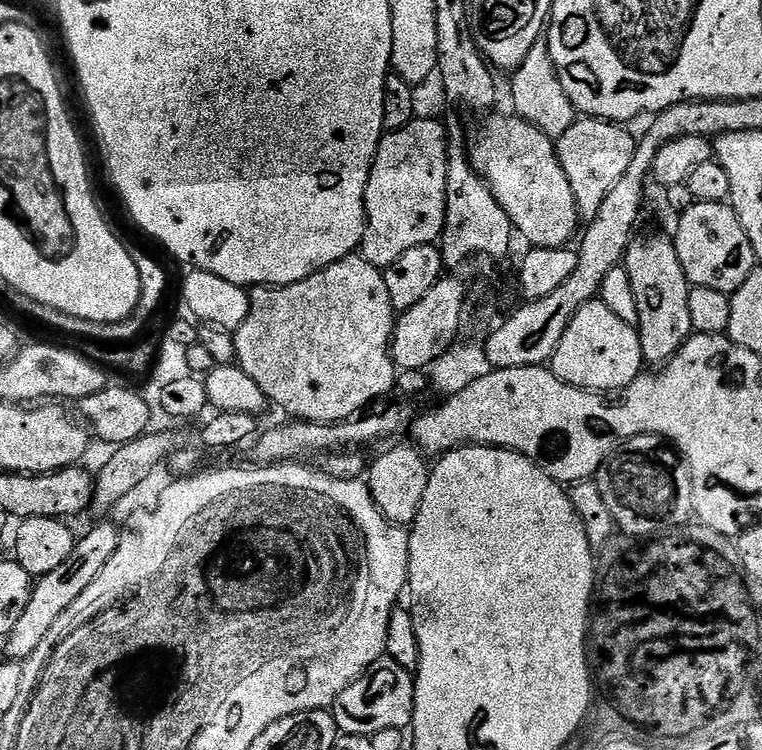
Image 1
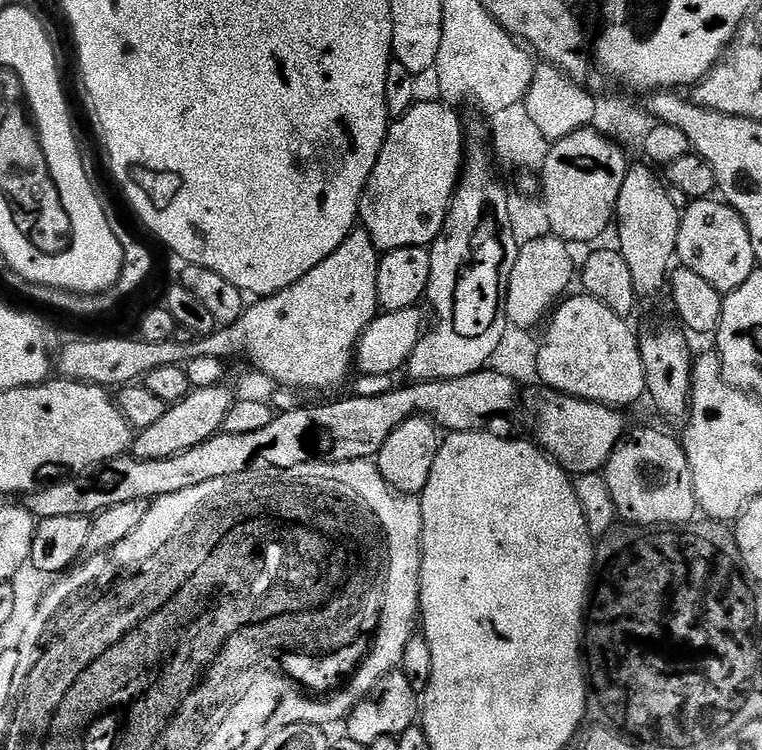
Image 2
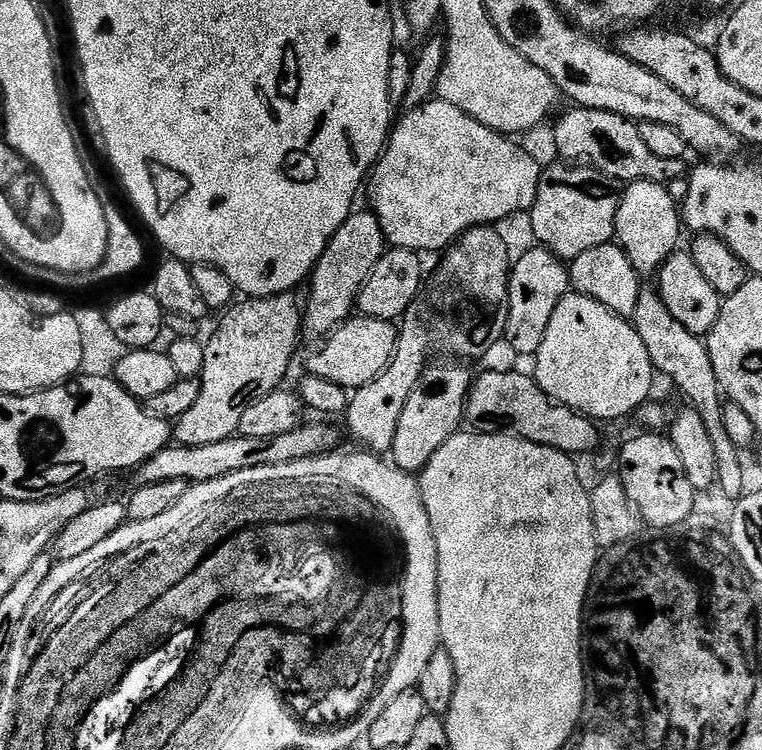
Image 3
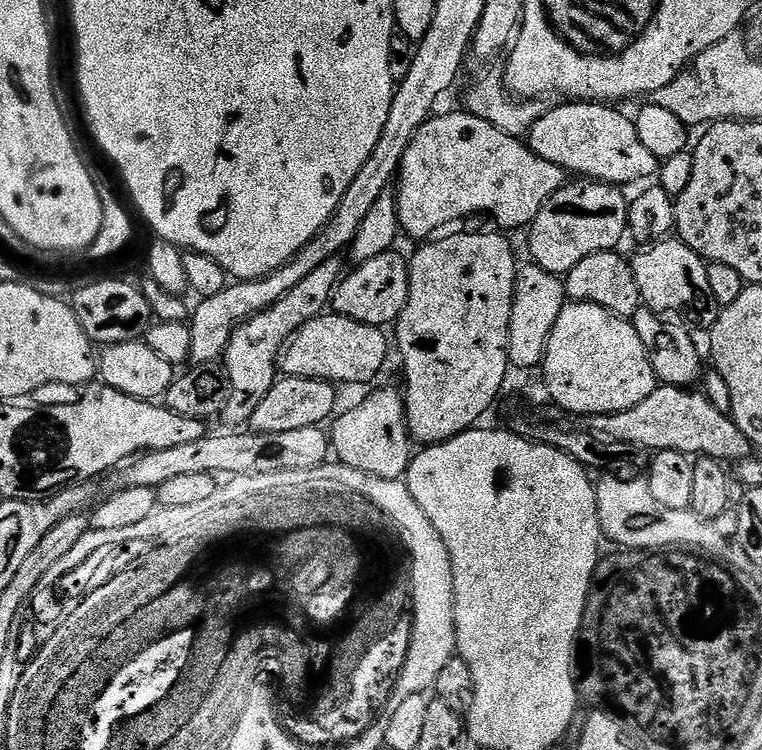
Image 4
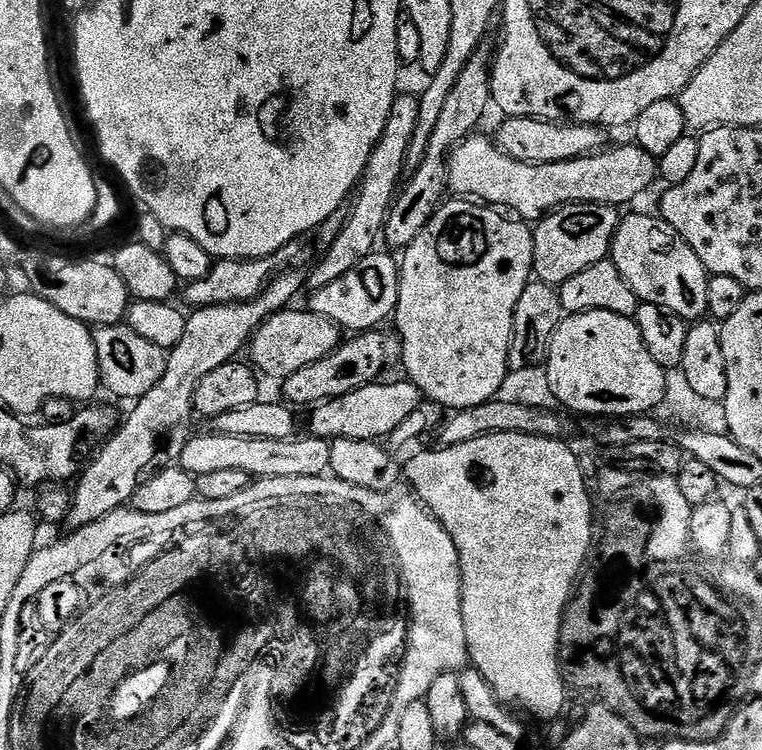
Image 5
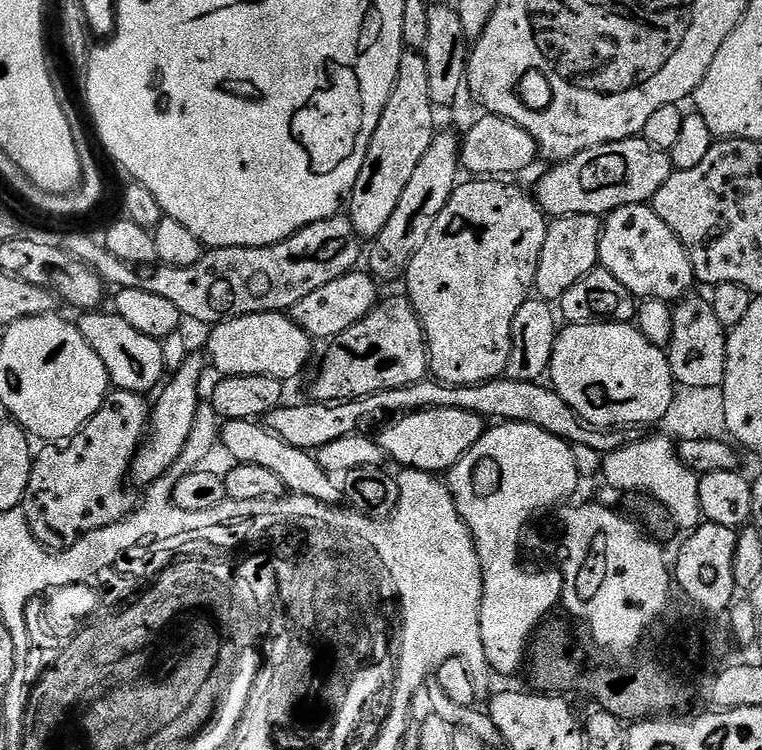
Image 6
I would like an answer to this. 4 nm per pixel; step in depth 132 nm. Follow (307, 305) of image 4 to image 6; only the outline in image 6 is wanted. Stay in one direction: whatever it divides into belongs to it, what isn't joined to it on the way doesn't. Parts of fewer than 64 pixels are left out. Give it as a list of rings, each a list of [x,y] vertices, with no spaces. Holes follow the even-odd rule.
[[[405,50],[398,62],[394,90],[390,90],[386,110],[382,110],[374,138],[370,138],[366,162],[362,162],[362,170],[358,170],[358,182],[354,182],[346,204],[347,215],[357,236],[365,241],[375,240],[382,230],[386,230],[386,222],[390,222],[398,207],[402,190],[406,190],[414,169],[418,167],[418,162],[422,162],[422,154],[426,154],[430,142],[436,137],[438,125],[435,111],[437,109],[430,98],[430,77],[424,53],[420,50]]]

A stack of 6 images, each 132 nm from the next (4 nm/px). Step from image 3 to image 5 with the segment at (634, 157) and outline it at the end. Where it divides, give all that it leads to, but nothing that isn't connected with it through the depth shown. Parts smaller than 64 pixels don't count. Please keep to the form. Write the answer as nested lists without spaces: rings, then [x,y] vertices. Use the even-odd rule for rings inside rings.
[[[509,116],[505,124],[494,133],[494,139],[501,150],[510,158],[527,164],[553,164],[566,162],[579,156],[591,156],[605,147],[605,129],[595,124],[574,124],[538,120],[534,116]]]

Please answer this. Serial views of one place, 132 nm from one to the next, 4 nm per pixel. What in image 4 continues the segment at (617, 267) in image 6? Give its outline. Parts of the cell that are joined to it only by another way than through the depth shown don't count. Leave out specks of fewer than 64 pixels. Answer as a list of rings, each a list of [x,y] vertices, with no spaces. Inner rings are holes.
[[[660,238],[641,248],[644,249],[636,257],[633,255],[630,263],[643,307],[688,326],[701,324],[704,330],[711,329],[720,316],[721,305],[716,303],[710,291],[706,261],[678,238]]]

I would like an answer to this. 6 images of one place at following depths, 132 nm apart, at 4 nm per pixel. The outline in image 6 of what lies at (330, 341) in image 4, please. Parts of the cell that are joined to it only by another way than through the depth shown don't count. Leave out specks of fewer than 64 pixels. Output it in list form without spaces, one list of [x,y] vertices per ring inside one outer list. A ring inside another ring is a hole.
[[[263,312],[262,314],[246,314],[233,320],[215,325],[208,336],[207,359],[220,371],[221,377],[226,376],[269,376],[285,382],[291,382],[308,364],[312,356],[314,341],[311,336],[292,321],[291,315],[282,312]]]

